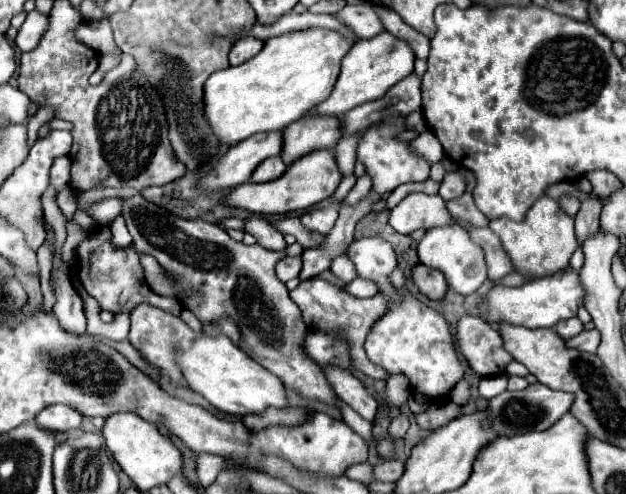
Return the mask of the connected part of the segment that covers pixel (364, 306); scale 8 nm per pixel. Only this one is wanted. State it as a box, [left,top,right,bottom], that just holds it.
[290,278,388,380]

